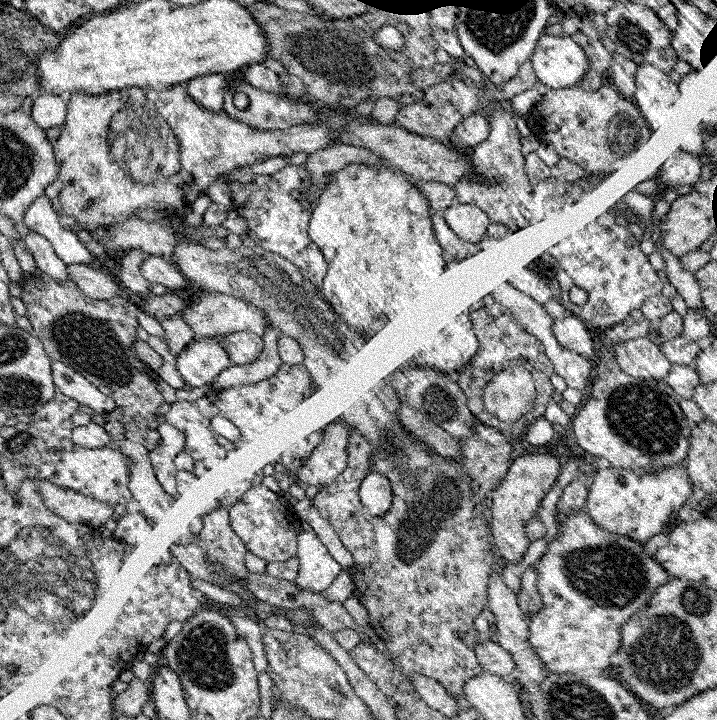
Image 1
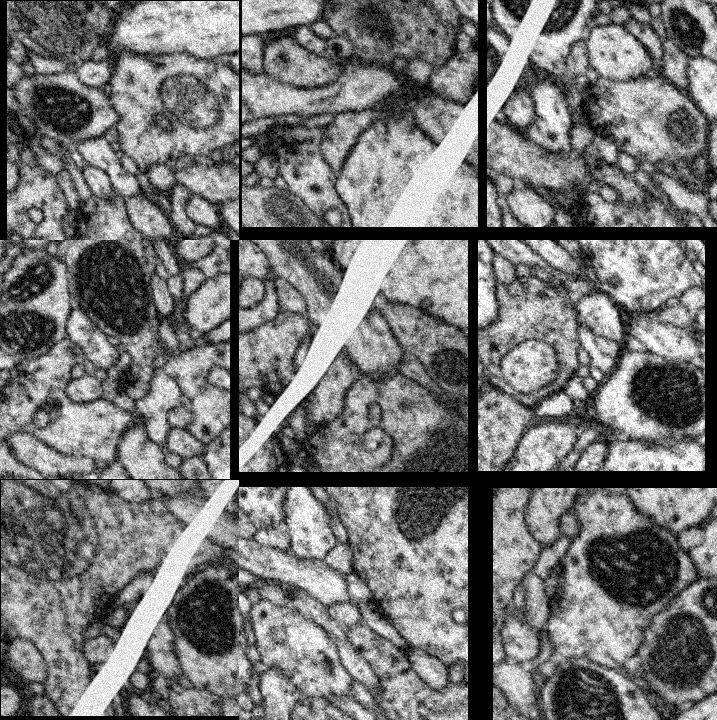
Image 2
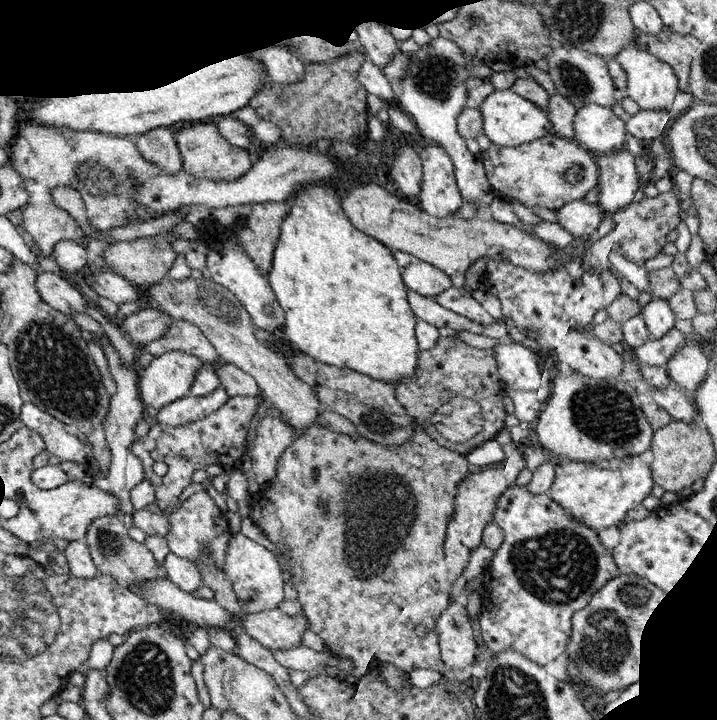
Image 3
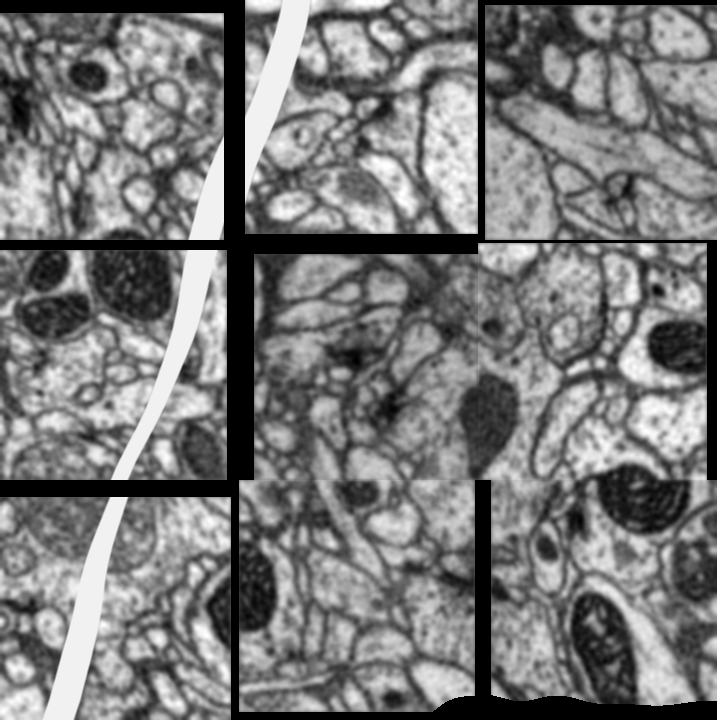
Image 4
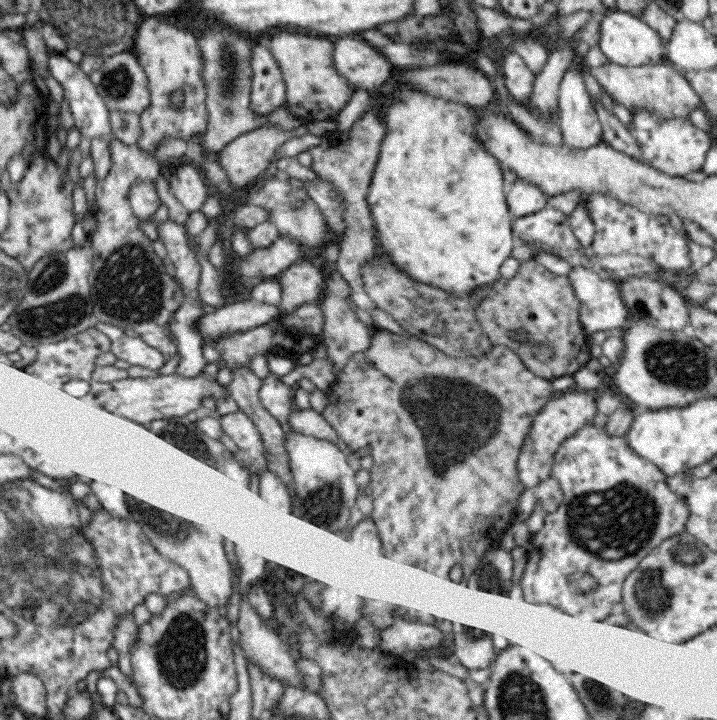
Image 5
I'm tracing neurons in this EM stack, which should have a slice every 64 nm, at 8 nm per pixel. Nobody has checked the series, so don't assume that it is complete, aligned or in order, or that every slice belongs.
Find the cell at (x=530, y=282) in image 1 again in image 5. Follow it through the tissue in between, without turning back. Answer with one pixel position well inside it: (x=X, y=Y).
(x=547, y=227)

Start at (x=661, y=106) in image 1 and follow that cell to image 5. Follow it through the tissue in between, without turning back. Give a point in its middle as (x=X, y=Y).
(x=692, y=48)

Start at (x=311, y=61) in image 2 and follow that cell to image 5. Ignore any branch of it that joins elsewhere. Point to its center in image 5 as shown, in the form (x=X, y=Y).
(x=315, y=93)

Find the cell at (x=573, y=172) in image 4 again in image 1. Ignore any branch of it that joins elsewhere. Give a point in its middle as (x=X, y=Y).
(x=470, y=223)

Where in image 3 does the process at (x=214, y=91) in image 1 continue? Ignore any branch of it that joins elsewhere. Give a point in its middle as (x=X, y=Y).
(x=157, y=146)

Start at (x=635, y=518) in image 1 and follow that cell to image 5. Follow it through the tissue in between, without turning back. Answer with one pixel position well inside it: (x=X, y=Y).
(x=677, y=440)

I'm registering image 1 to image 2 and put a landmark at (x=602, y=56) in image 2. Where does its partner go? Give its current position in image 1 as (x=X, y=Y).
(x=550, y=67)

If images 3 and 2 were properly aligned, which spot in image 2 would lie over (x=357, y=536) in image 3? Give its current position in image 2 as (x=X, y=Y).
(x=409, y=491)

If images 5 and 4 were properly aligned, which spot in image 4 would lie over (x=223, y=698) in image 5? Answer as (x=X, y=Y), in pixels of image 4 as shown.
(x=293, y=635)

